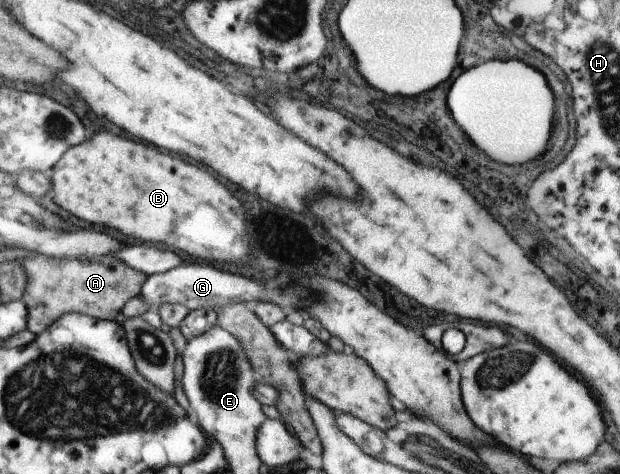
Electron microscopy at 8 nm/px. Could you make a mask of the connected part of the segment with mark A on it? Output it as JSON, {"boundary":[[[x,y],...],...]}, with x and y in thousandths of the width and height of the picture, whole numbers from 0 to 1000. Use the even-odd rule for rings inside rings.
{"boundary":[[[58,536],[35,546],[35,557],[45,565],[50,584],[44,622],[37,629],[50,652],[47,694],[60,707],[74,700],[113,658],[145,662],[161,675],[187,675],[203,641],[226,620],[229,599],[239,586],[189,538],[131,546]]]}

